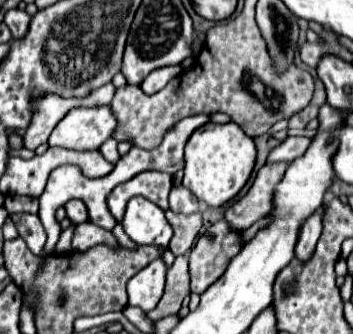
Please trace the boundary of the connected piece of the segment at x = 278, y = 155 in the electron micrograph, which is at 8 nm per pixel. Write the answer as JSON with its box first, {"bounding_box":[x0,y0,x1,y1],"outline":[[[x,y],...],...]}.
{"bounding_box":[267,136,311,164],"outline":[[[289,136],[287,140],[283,140],[279,146],[275,146],[269,152],[267,162],[271,162],[271,164],[273,162],[291,162],[307,150],[309,142],[311,142],[311,138],[307,138],[307,136]]]}

